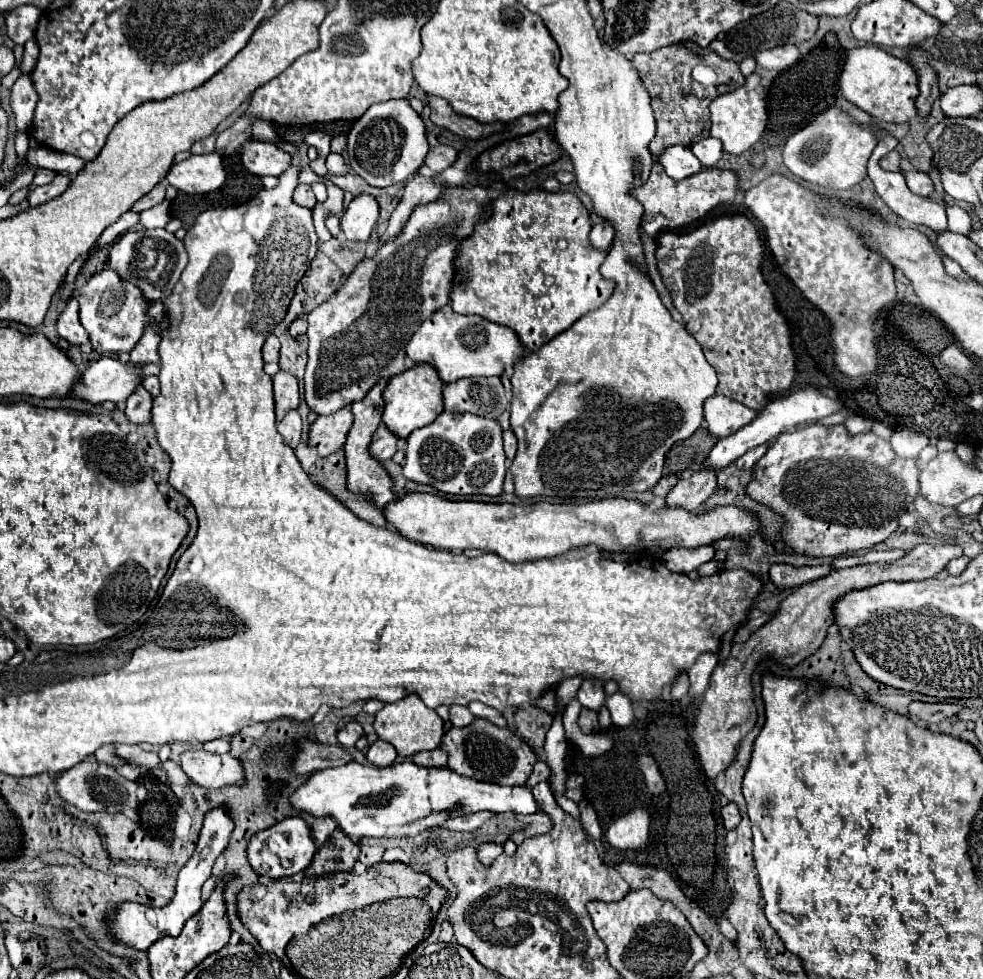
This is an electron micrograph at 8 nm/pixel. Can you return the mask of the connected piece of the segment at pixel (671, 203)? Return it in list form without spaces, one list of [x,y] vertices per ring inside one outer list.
[[[654,161],[650,179],[634,189],[634,197],[644,205],[642,225],[646,235],[656,237],[660,231],[674,231],[682,225],[690,225],[704,219],[712,209],[716,209],[722,203],[734,203],[738,191],[740,179],[730,169],[702,169],[696,175],[676,181],[666,175],[664,167],[660,167],[658,161]]]

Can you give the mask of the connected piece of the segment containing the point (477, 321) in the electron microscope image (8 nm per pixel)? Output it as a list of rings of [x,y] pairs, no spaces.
[[[450,305],[428,317],[406,345],[406,355],[414,363],[432,363],[444,383],[460,377],[500,377],[506,367],[512,367],[524,357],[524,347],[518,335],[504,325],[492,323],[478,315],[460,315]]]

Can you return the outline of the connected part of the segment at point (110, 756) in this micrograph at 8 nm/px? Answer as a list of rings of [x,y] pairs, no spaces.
[[[103,745],[96,751],[96,757],[98,757],[98,761],[100,763],[108,763],[108,765],[122,765],[122,763],[126,763],[122,757],[118,757],[116,753],[114,753],[114,749],[110,747],[110,745]]]

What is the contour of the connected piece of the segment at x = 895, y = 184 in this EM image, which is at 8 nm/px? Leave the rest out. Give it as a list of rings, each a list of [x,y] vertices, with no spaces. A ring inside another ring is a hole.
[[[838,97],[836,105],[838,105],[842,111],[846,111],[850,117],[854,117],[860,125],[870,125],[872,131],[876,131],[876,135],[878,135],[878,147],[874,149],[874,153],[872,153],[872,157],[870,157],[870,161],[868,161],[868,177],[872,179],[872,183],[874,183],[878,195],[884,199],[884,203],[886,203],[898,217],[902,217],[902,219],[908,219],[908,221],[918,223],[918,225],[924,225],[924,227],[928,227],[928,229],[932,229],[932,231],[946,231],[946,213],[944,213],[942,205],[938,205],[938,203],[932,201],[932,199],[920,199],[918,195],[914,195],[914,193],[908,189],[908,185],[906,185],[906,181],[904,181],[904,175],[902,175],[900,171],[888,173],[888,171],[882,171],[882,169],[878,167],[878,161],[880,161],[886,153],[890,153],[890,151],[898,145],[898,141],[896,141],[886,129],[882,129],[878,123],[874,123],[870,115],[866,115],[862,109],[856,109],[856,107],[854,107],[852,103],[848,103],[846,99]]]

